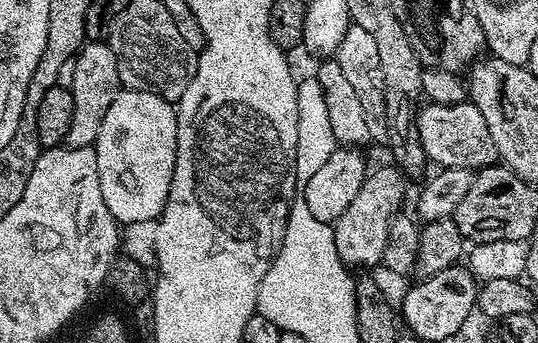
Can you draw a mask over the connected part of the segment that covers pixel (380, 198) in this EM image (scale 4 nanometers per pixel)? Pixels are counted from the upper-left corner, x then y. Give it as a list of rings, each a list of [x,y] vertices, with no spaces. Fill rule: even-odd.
[[[397,166],[382,167],[379,171],[371,170],[360,185],[360,193],[340,213],[333,223],[336,237],[336,253],[340,253],[347,268],[378,267],[384,257],[384,245],[388,241],[390,220],[399,214],[402,194],[406,191],[407,176],[403,175]]]

